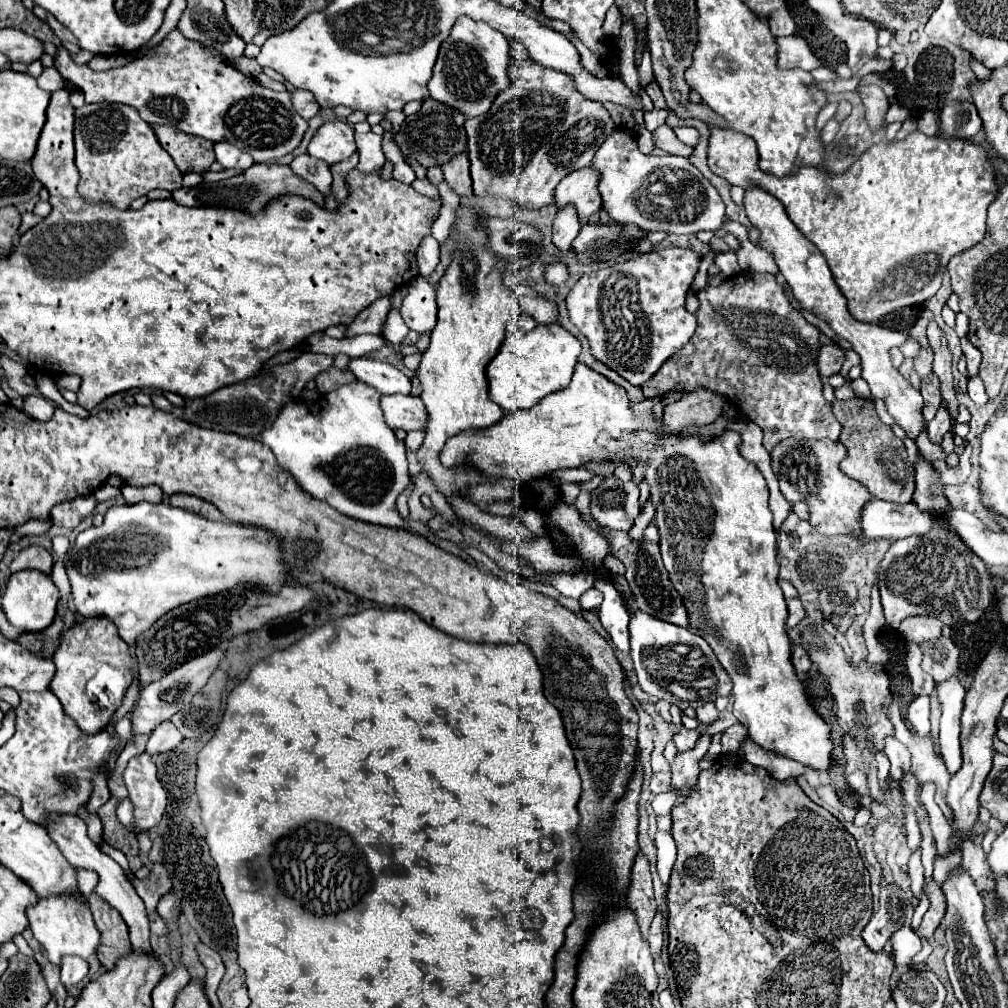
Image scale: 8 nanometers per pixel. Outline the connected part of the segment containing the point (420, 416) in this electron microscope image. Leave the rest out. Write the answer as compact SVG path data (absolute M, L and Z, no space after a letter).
M381 396L381 410L385 416L385 424L393 430L421 430L427 420L425 406L419 396Z

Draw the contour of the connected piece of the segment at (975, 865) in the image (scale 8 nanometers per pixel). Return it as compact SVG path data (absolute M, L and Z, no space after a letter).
M967 840L961 846L961 854L963 854L963 860L961 860L961 866L959 866L961 872L969 874L971 878L973 876L991 876L991 868L987 864L985 852L981 850L981 846L975 846L973 840Z

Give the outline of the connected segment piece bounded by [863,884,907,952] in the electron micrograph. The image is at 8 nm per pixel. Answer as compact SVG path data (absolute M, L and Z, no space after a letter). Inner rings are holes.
M885 884L881 888L881 906L863 928L863 940L873 952L881 952L893 932L905 924L905 904L907 898L899 886Z

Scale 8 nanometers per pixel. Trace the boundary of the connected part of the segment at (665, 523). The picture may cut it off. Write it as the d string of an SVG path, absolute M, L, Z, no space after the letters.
M577 364L575 368L575 374L571 378L571 384L559 392L553 392L549 394L549 398L543 398L537 406L533 406L533 410L519 410L519 412L509 412L505 414L505 418L501 422L497 422L497 426L491 426L487 430L471 430L471 432L463 432L463 434L457 434L453 436L445 448L443 448L443 454L441 454L441 462L443 466L455 466L457 462L473 462L473 466L489 476L495 476L495 478L513 478L513 480L531 480L535 476L545 476L549 474L551 470L557 470L557 468L551 468L551 466L563 466L563 468L581 468L593 460L609 460L609 462L617 462L617 464L645 464L645 482L649 484L651 488L651 502L655 504L655 526L659 528L659 546L661 546L661 556L663 556L663 564L669 572L669 578L673 582L673 586L677 588L677 592L681 594L683 602L685 602L685 608L687 608L687 614L689 614L689 624L691 624L691 630L695 630L701 638L705 638L709 642L709 646L713 648L717 660L721 662L721 666L727 670L727 674L731 676L733 680L733 714L735 718L747 728L749 732L749 738L753 742L757 742L761 748L765 750L775 750L777 754L785 754L801 764L807 764L811 768L817 768L817 770L827 770L829 768L829 756L831 756L831 740L829 740L829 726L821 720L821 716L813 710L813 706L809 704L807 696L805 696L805 686L803 682L795 676L795 670L793 670L793 664L791 664L791 646L789 646L789 638L787 638L787 632L785 632L785 618L787 618L787 606L785 606L785 598L783 598L783 592L777 584L777 574L779 574L779 564L777 564L777 540L775 540L775 528L773 528L773 514L767 506L767 486L765 486L765 478L759 474L759 470L747 462L745 458L741 458L741 452L739 452L739 446L741 446L741 436L737 436L735 432L731 430L723 430L719 436L715 438L709 438L709 440L703 440L699 434L691 434L691 430L681 430L681 434L659 434L657 430L663 426L663 418L655 418L653 412L647 412L643 418L637 418L633 408L631 408L631 402L629 402L629 396L625 392L625 388L621 388L619 384L607 380L603 374L595 372L593 368L589 366L581 366Z

